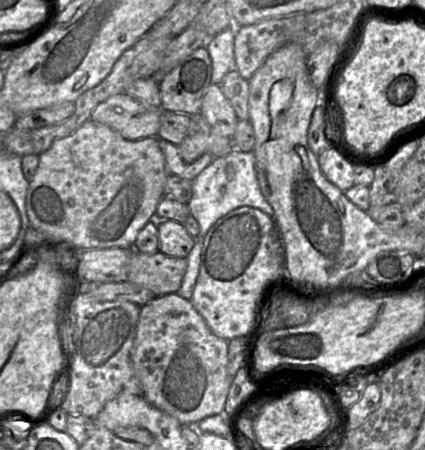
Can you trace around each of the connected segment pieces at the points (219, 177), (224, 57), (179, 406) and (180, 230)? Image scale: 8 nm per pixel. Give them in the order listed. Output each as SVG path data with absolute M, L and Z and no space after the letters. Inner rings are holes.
M234 149L226 156L214 158L211 164L193 180L193 195L188 206L200 227L198 237L205 237L219 218L241 206L258 208L274 219L274 210L264 197L259 185L253 151L243 152ZM228 167L235 169L235 177L232 181L226 174ZM223 186L225 186L224 193L222 192Z
M236 26L229 27L206 42L212 62L211 83L221 85L225 75L235 68Z
M177 293L156 296L141 306L131 361L143 388L143 398L177 419L181 425L198 424L208 416L222 414L233 379L227 371L228 341L215 335L191 301Z
M157 219L159 232L159 251L177 258L187 258L193 246L193 238L183 223L174 220Z

